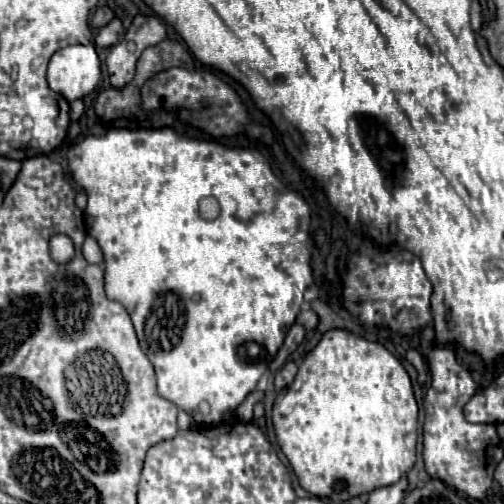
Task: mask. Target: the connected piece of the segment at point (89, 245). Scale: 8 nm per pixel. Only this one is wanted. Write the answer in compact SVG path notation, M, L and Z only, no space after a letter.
M91 236L85 238L85 242L83 242L83 256L91 264L101 264L103 262L103 252L101 252L101 248L99 248L95 238L91 238Z

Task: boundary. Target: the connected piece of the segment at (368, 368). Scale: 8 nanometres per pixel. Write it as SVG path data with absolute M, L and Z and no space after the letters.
M329 330L303 358L295 380L283 392L279 392L273 404L273 426L277 442L299 484L317 498L347 502L375 488L391 486L409 472L409 468L415 464L417 412L419 408L409 374L391 352L387 352L381 344L367 342L365 338L347 330Z

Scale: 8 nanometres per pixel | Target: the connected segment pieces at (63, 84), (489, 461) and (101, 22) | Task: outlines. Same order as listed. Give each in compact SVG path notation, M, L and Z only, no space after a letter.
M93 44L65 46L65 48L57 50L49 60L49 68L47 68L49 88L63 94L69 102L87 96L97 86L99 80L101 80L101 64L99 64L99 58L97 58L97 52L95 52Z
M433 346L429 356L431 388L425 394L425 426L423 426L423 458L431 478L443 480L457 492L483 500L493 484L495 466L503 460L503 446L493 424L471 424L463 418L467 398L475 394L477 386L471 374L455 360L449 346Z
M103 6L103 8L97 8L95 16L93 16L93 26L95 28L103 28L105 24L109 24L113 20L113 10L109 6Z

